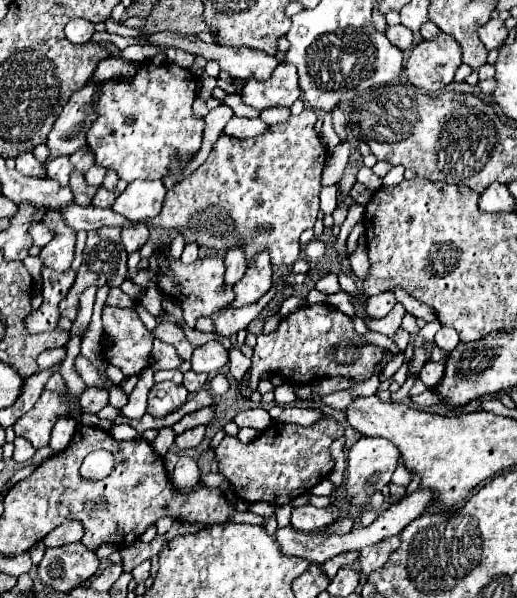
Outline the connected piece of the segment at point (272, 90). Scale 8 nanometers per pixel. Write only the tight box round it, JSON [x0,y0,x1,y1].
[242,64,300,110]

